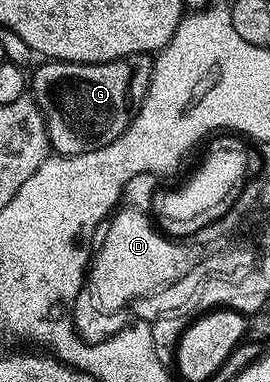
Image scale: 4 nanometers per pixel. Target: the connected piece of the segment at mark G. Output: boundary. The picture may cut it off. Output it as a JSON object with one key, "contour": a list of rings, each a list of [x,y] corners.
{"contour":[[[147,53],[94,65],[52,59],[41,64],[45,65],[38,64],[31,73],[31,96],[45,117],[52,152],[63,157],[95,151],[119,139],[135,119],[153,74],[153,57]]]}

